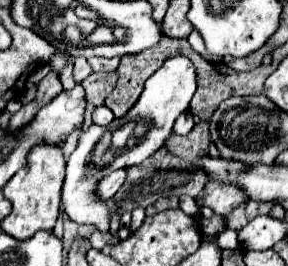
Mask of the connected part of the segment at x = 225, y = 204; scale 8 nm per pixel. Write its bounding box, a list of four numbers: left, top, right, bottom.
[198,181,246,215]

